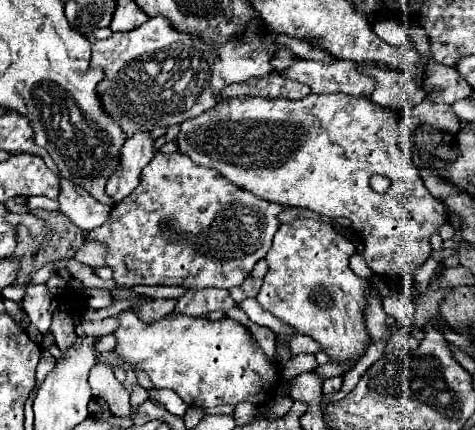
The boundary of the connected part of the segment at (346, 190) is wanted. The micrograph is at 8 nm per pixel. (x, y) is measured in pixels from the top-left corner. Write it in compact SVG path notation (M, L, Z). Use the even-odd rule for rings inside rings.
M309 94L301 100L285 100L285 98L279 98L279 100L265 100L265 98L259 98L259 96L243 96L243 98L229 98L229 100L221 100L219 104L215 104L215 108L203 112L203 116L197 116L195 120L187 120L181 124L181 132L179 132L179 150L183 154L187 154L195 164L199 166L207 166L207 168L215 168L219 170L229 182L233 182L235 186L239 188L245 188L249 192L253 192L255 196L259 198L265 198L269 202L277 202L277 204L283 204L283 206L297 206L297 208L307 208L311 212L317 212L321 216L329 216L329 218L349 218L351 220L351 228L354 233L363 240L363 244L367 246L367 252L363 252L363 258L367 262L367 266L373 270L373 274L377 276L383 276L383 278L405 278L405 280L413 280L413 272L423 266L423 262L429 258L431 254L431 236L439 230L439 226L443 226L449 218L449 210L447 206L431 196L427 192L427 188L423 186L423 180L419 176L419 168L413 164L413 156L409 150L405 150L401 144L399 144L399 120L395 118L395 114L383 110L379 104L367 100L367 98L351 98L347 94ZM373 174L381 174L381 176L387 176L391 180L391 188L385 192L385 194L377 194L371 184L369 184L369 178Z

